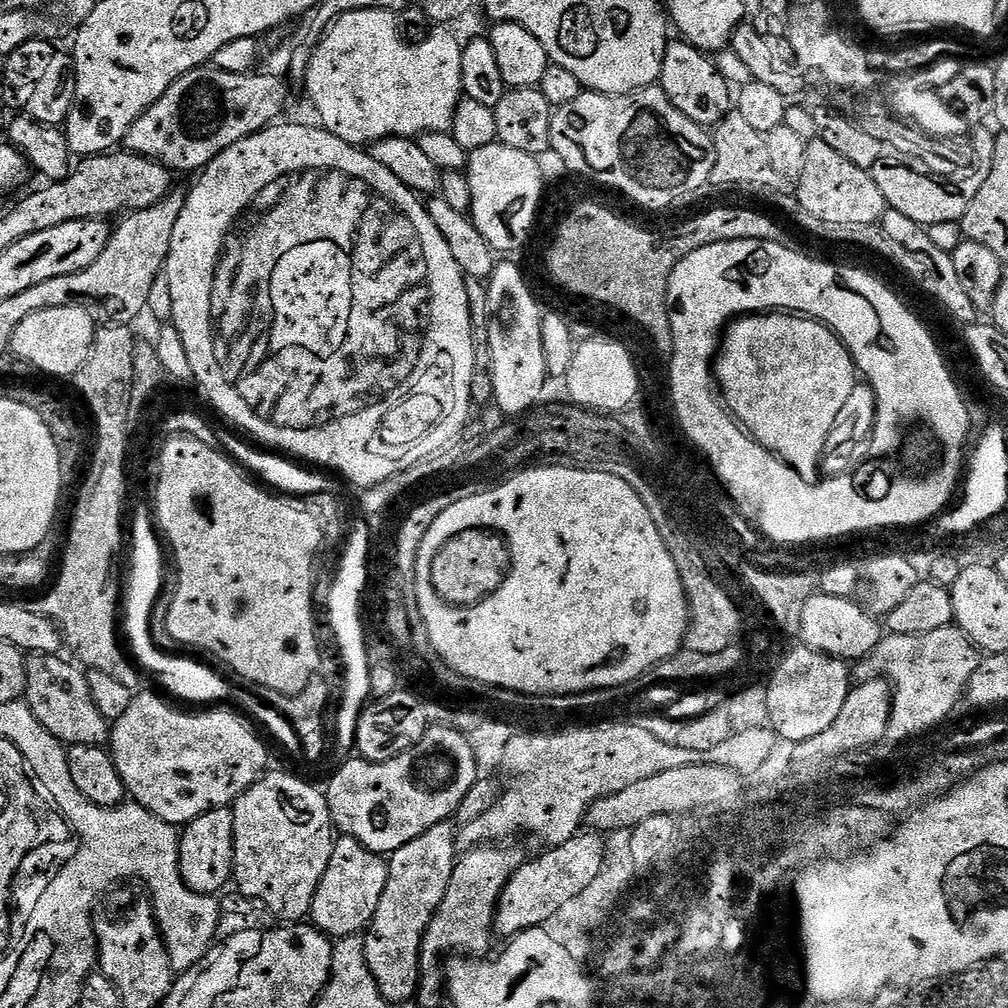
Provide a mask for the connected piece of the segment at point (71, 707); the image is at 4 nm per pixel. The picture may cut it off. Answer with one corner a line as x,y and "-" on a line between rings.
32,654
27,657
24,703
34,710
34,718
38,718
38,722
46,726
46,730
50,730
61,744
107,745
110,722
102,718
98,706
94,706
94,698
90,698
87,675
71,659
63,660
62,657
60,654

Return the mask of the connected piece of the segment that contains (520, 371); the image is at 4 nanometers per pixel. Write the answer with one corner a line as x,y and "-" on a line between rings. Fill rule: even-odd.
497,263
486,281
490,306
490,358
492,359
492,400
505,417
519,418
541,403
544,383
549,383
546,351
542,344
545,313
516,264

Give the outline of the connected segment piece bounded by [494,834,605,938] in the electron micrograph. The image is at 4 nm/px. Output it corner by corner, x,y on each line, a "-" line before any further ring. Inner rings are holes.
577,834
570,842
549,847
542,856
525,861
504,887
496,907
495,931
511,938
526,929
537,928
552,917
570,899
594,881
601,869
605,837
600,834

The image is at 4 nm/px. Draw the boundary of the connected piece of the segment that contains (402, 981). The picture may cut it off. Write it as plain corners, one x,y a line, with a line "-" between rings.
448,822
430,826
426,834
418,834
414,842
406,842
406,846
402,846
387,857
386,890
382,890
382,902
378,902
378,910
374,910
374,918
363,933
363,938
366,966
370,966
370,974
374,974
378,990
390,1006
408,1004
411,1000
417,999
420,990
420,946
438,906
442,906
442,898
446,898
446,886
450,886
450,878
454,874
457,859
458,832

